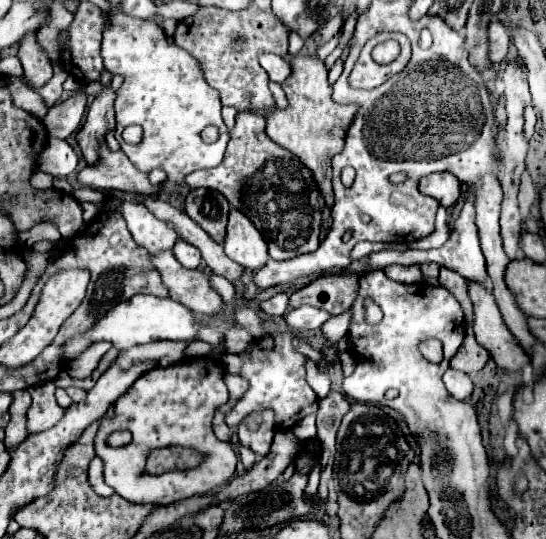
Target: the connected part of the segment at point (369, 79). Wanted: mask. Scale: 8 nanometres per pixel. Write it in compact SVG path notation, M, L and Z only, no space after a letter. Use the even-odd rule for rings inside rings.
M398 32L378 34L378 36L374 36L374 38L362 48L362 54L360 54L360 58L358 58L358 62L356 62L356 66L354 66L354 70L352 70L350 78L348 78L348 82L350 82L352 88L372 90L372 88L384 84L390 76L398 74L398 72L408 64L408 60L410 60L410 40L408 40L405 35L401 33L398 34ZM384 40L396 40L396 42L400 44L400 48L402 48L400 56L398 56L394 62L386 64L386 66L374 62L372 56L370 56L372 48L374 48L376 44L384 42Z

